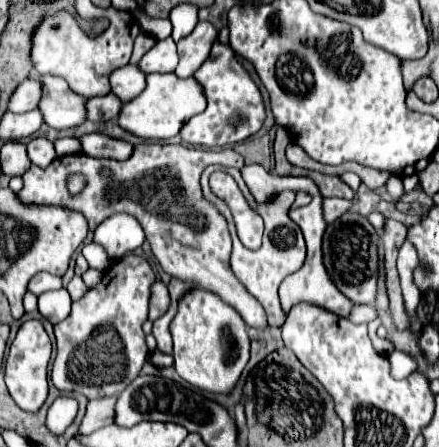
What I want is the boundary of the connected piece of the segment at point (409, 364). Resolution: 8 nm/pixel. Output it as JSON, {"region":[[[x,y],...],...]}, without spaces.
{"region":[[[393,350],[389,354],[389,362],[391,362],[391,374],[395,374],[395,378],[405,378],[407,374],[417,370],[417,360],[403,350]]]}

